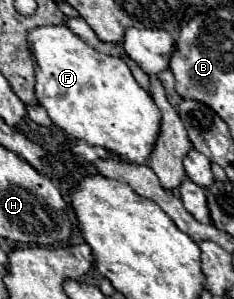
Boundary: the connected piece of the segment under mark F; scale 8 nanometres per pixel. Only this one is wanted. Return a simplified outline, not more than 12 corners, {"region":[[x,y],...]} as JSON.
{"region":[[33,28],[35,94],[69,138],[145,164],[161,112],[117,56]]}

